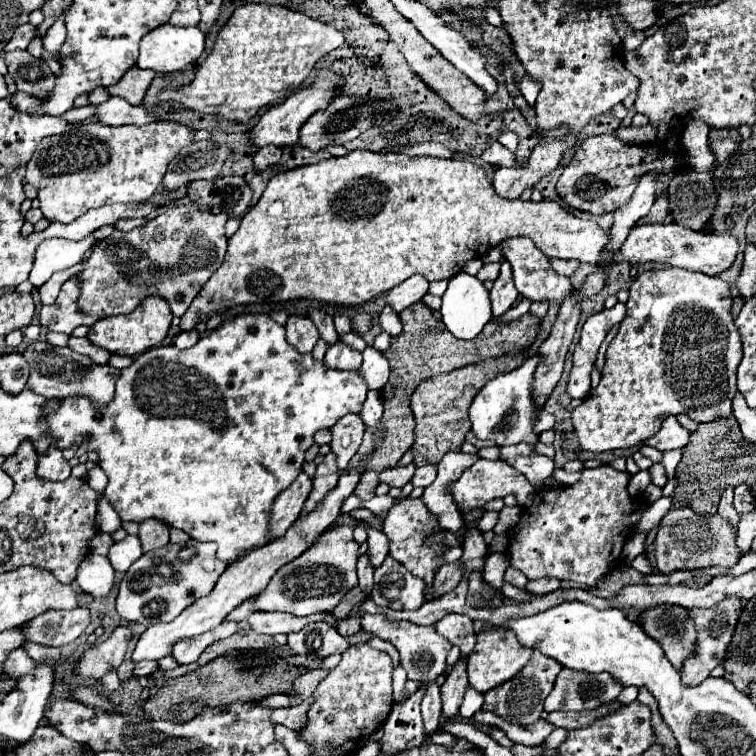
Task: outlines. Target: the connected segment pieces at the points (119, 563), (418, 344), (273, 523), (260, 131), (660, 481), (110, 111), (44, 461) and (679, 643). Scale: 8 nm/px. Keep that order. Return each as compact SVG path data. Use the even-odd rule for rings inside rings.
M127 535L123 541L111 545L108 558L115 571L127 572L129 567L141 557L141 543L137 535Z
M413 303L405 311L401 311L401 321L403 321L403 333L399 337L393 337L391 349L385 351L385 357L391 363L391 375L389 375L387 385L383 387L383 403L385 403L383 425L387 427L387 433L385 433L383 441L375 441L375 435L371 433L371 429L367 429L357 455L349 463L349 467L353 467L353 465L359 465L361 461L365 461L365 457L367 457L365 473L361 475L361 481L355 489L355 495L359 499L371 499L375 487L379 485L379 473L385 469L397 467L403 453L409 451L411 445L415 443L415 419L413 419L413 411L409 407L409 397L421 381L425 381L433 375L439 375L439 373L449 373L449 371L453 371L457 367L465 367L469 363L477 363L485 357L499 357L499 355L509 355L509 353L521 351L523 343L527 349L537 339L539 327L541 327L541 319L537 315L525 313L523 317L511 321L509 325L503 325L493 319L485 325L485 329L481 331L481 335L475 341L461 341L461 339L455 339L445 329L445 325L435 317L435 313L425 303ZM501 335L507 335L509 339L505 341L505 339L501 339Z
M301 473L285 491L281 491L271 507L271 519L269 519L269 533L267 539L279 539L287 533L287 529L295 523L295 519L301 515L303 503L311 493L311 479Z
M319 69L315 83L307 89L299 89L295 91L285 103L271 107L265 115L261 115L259 123L251 129L251 141L257 147L263 145L277 145L277 147L285 147L285 145L293 145L299 139L299 129L305 123L305 119L309 119L313 113L329 107L329 103L333 103L333 99L337 97L337 89L345 85L345 77L333 69Z
M655 463L655 465L651 465L649 473L651 473L651 477L653 477L653 483L655 483L657 487L663 487L663 485L667 483L667 473L665 473L665 469L663 469L663 465L661 465L661 463Z
M111 97L109 101L97 107L97 119L105 125L149 125L159 121L157 117L149 115L149 111L141 105L129 105L121 97Z
M51 445L45 455L39 455L37 475L49 481L63 481L71 475L71 465L63 459L61 451Z
M671 605L651 607L643 613L643 631L663 645L667 659L671 659L677 669L683 667L685 657L695 645L697 629L693 621L687 619L687 609Z

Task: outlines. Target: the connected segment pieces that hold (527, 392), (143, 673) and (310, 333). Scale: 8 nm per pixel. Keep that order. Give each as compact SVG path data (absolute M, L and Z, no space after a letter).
M529 357L521 367L507 371L503 375L493 377L485 387L475 395L471 407L469 407L469 419L473 425L473 433L479 439L491 439L499 447L505 445L517 445L521 441L535 445L539 437L533 433L533 423L539 415L539 409L533 403L531 391L533 391L533 373L539 365L539 357Z
M145 661L145 663L137 663L137 665L133 667L133 675L135 675L135 677L149 677L149 675L153 675L157 669L159 669L159 667L157 667L155 661Z
M291 315L287 319L285 331L287 331L289 345L293 345L299 353L311 353L311 349L315 347L317 339L319 339L317 327L313 327L313 321L309 317Z

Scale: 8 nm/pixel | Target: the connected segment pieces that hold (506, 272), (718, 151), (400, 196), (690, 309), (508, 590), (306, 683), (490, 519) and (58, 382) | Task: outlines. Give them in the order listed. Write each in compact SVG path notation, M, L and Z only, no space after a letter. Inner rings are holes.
M501 261L501 273L493 283L491 289L491 305L493 305L493 315L499 317L503 313L507 313L515 303L517 303L517 289L513 285L513 277L511 277L511 265L507 261Z
M729 137L725 139L709 139L709 149L715 155L715 165L721 165L729 159L731 153L735 153L739 149L739 141L733 141Z
M355 149L345 157L329 157L315 165L277 173L269 181L259 203L245 213L237 233L229 239L223 265L193 299L187 313L181 317L179 327L191 331L199 321L207 321L213 313L223 313L233 305L259 301L317 299L343 307L363 305L415 273L425 275L429 281L451 279L463 269L463 253L465 261L483 257L503 239L517 235L529 237L547 257L577 259L593 265L599 261L601 251L609 241L609 233L595 221L573 217L557 201L533 203L499 197L485 171L473 161Z
M679 267L641 273L629 287L627 315L605 353L601 381L571 413L581 449L601 453L635 447L655 435L669 415L685 413L697 423L731 415L731 401L737 393L737 363L741 363L741 337L731 317L731 305L731 287L719 277Z
M505 583L503 585L503 591L501 591L505 597L509 597L509 599L531 599L533 595L529 595L527 591L523 591L523 589L517 589L517 587L513 587L513 585L509 585L509 583Z
M315 669L315 671L309 671L309 673L301 675L295 681L295 687L293 687L295 693L289 695L291 697L291 705L299 705L303 699L313 695L313 691L317 689L317 683L321 679L325 679L325 675L329 675L329 669Z
M484 511L477 528L482 533L492 530L498 521L499 513L499 511Z
M33 341L25 349L25 359L31 367L31 377L27 387L45 397L65 397L65 395L87 395L95 407L105 407L115 395L115 383L119 379L119 369L111 365L97 365L89 357L75 353L69 347L43 345L43 341Z

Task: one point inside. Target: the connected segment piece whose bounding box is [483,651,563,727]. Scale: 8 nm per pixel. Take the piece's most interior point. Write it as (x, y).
(522, 698)

